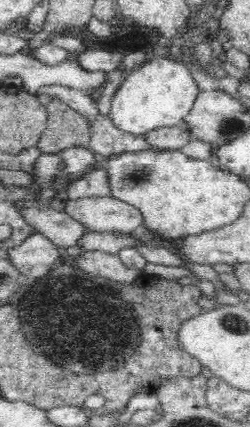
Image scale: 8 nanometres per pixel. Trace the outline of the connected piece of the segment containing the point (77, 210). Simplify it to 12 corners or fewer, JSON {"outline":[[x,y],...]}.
{"outline":[[112,195],[68,199],[92,232],[139,231],[144,215]]}

